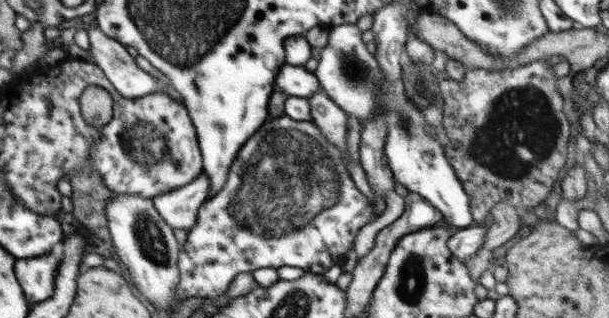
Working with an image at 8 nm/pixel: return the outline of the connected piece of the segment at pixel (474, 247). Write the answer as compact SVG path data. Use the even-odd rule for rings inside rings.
M476 223L469 227L454 229L447 241L447 246L455 258L465 263L466 260L477 254L485 239L486 224Z

